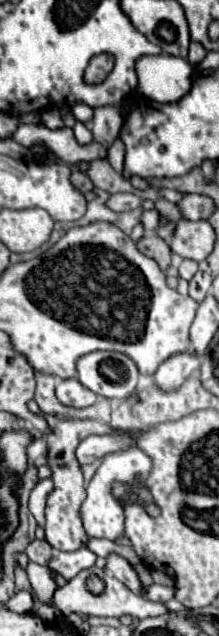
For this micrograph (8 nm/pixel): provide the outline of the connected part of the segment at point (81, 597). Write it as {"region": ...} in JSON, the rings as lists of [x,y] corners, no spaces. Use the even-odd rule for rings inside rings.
{"region":[[[92,566],[88,570],[82,570],[78,576],[74,576],[66,586],[58,588],[54,592],[54,602],[52,602],[54,608],[58,608],[62,614],[70,614],[70,612],[76,612],[76,614],[88,614],[88,616],[114,616],[114,618],[120,618],[122,614],[130,614],[130,616],[136,616],[136,618],[148,618],[148,616],[160,616],[166,612],[166,606],[160,604],[160,602],[150,602],[150,600],[144,600],[142,596],[130,592],[130,588],[126,588],[122,582],[114,580],[114,576],[106,574],[104,570]],[[90,576],[100,576],[104,580],[104,592],[102,594],[92,594],[88,588],[86,588],[86,580]]]}

